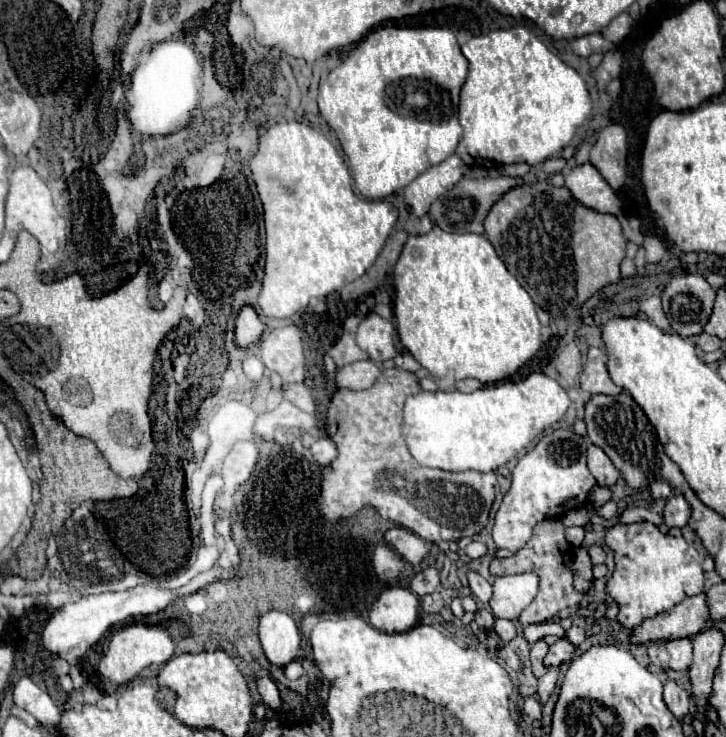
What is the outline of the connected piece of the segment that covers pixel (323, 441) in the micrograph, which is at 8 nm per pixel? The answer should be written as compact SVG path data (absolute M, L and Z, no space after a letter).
M320 437L312 447L310 447L314 459L320 463L320 465L330 465L336 455L338 455L338 449L334 445L334 441L330 437Z

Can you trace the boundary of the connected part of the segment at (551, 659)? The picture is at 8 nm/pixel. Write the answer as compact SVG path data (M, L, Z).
M558 639L554 645L550 645L550 651L544 659L544 663L548 667L558 667L562 665L564 661L570 661L576 653L576 645L572 645L568 639Z

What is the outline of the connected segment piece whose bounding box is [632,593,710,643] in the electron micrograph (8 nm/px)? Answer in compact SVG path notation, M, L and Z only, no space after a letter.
M706 593L686 597L680 605L676 605L676 609L670 609L652 621L644 621L644 625L638 625L632 633L632 643L694 637L706 627L708 617L710 613Z

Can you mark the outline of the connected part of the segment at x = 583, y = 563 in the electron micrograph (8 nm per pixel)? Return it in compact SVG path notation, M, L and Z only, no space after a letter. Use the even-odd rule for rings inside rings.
M578 547L576 549L576 557L572 563L572 571L574 571L574 585L578 591L588 591L594 577L592 577L592 563L590 563L590 555L586 547Z

